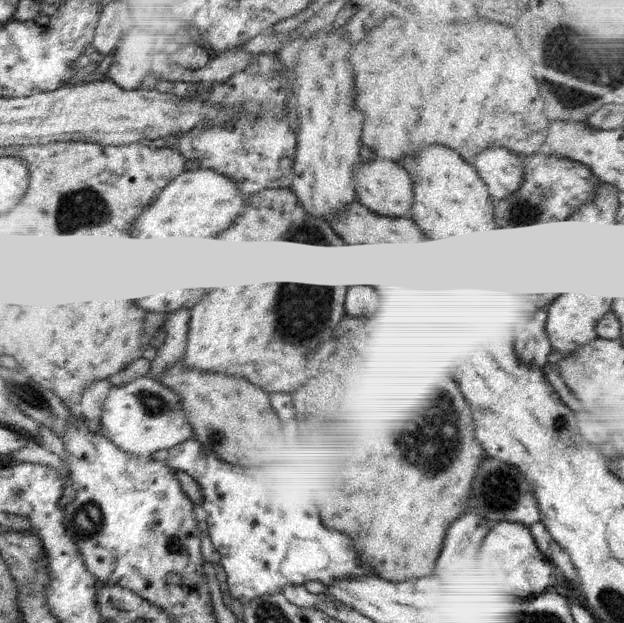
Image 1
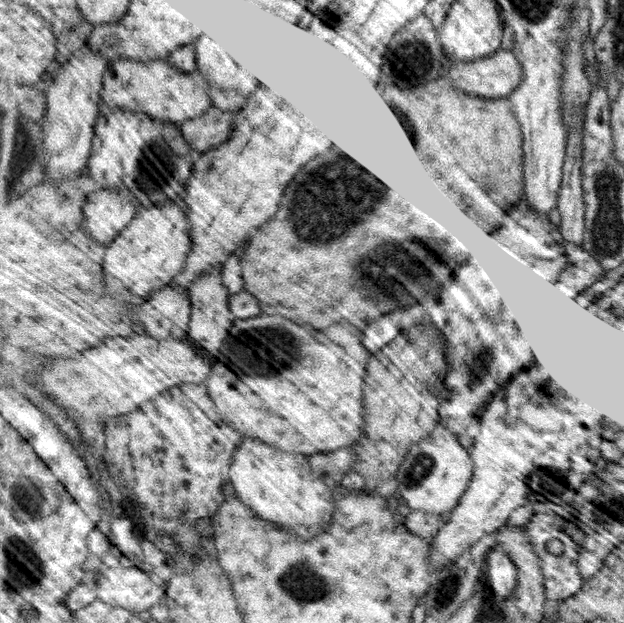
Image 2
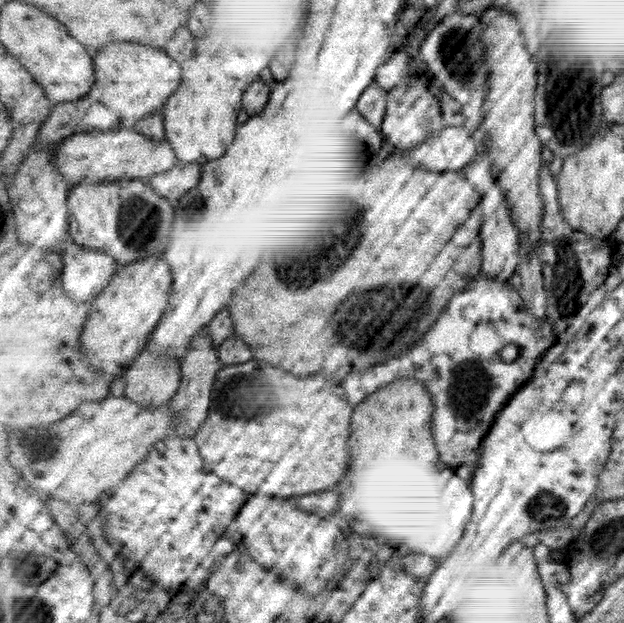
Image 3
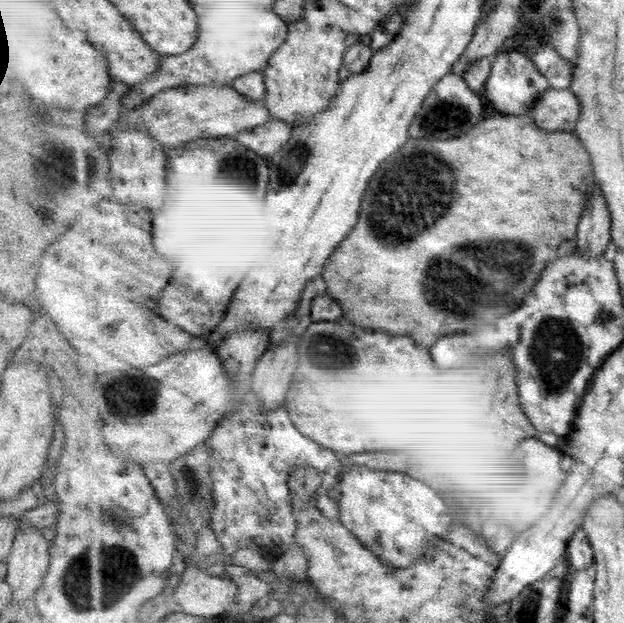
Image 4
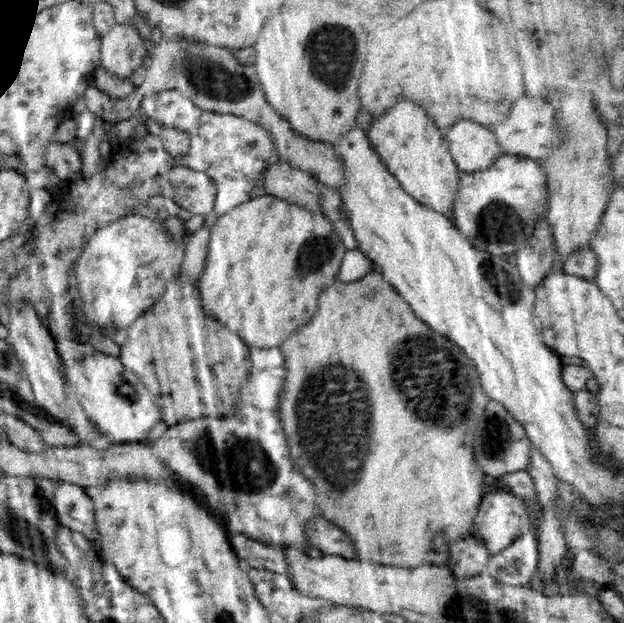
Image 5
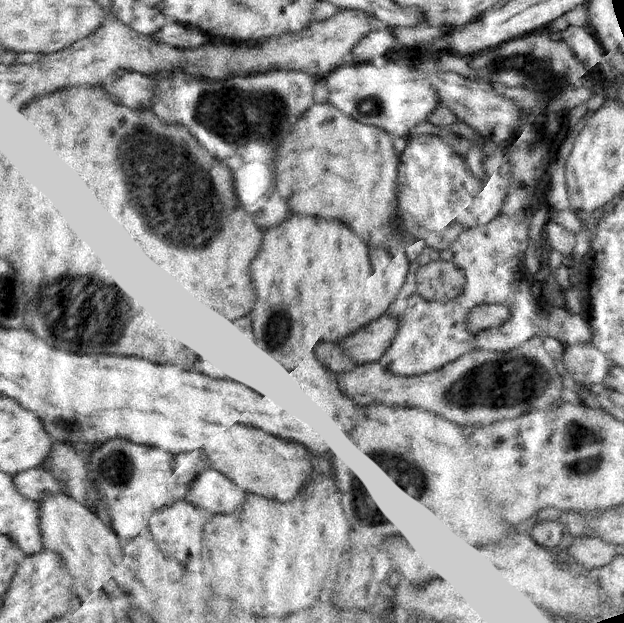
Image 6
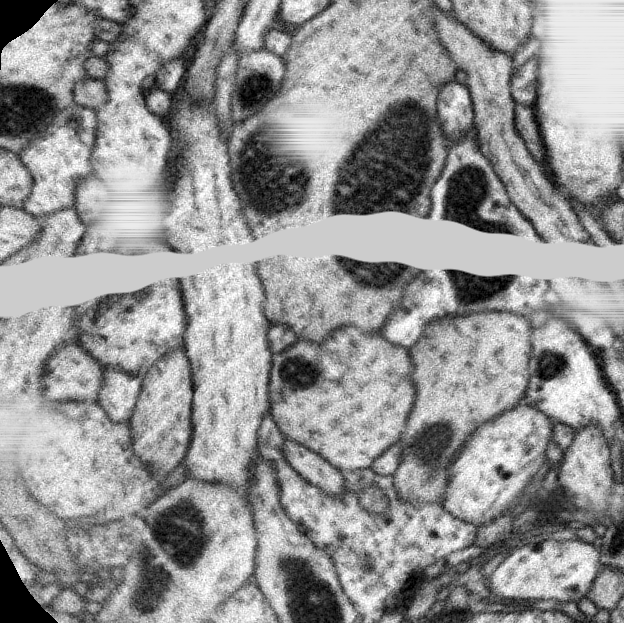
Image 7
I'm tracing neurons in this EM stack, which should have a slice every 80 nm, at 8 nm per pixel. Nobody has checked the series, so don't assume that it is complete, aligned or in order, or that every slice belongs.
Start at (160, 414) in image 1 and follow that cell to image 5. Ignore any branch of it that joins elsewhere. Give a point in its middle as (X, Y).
(109, 397)

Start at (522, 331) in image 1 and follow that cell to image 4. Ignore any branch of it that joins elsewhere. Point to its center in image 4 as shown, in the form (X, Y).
(265, 140)

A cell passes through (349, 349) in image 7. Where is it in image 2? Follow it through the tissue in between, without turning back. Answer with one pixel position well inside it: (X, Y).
(273, 382)

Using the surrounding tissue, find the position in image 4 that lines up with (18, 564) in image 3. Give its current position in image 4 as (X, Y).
(106, 513)

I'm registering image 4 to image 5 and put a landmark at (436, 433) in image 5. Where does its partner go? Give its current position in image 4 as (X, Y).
(455, 178)

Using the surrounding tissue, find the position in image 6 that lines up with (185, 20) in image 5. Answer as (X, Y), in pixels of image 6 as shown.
(542, 414)

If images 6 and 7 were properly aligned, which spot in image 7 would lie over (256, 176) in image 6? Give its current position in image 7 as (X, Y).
(430, 291)

